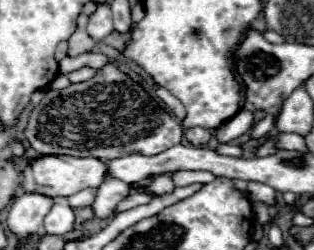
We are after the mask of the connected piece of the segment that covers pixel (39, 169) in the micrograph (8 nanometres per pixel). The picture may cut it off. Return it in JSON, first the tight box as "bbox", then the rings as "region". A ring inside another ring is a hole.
{"bbox":[21,156,107,198],"region":[[[39,156],[29,162],[21,172],[23,192],[39,192],[49,198],[71,196],[87,186],[99,186],[107,174],[107,166],[97,158],[73,158],[73,156]]]}

